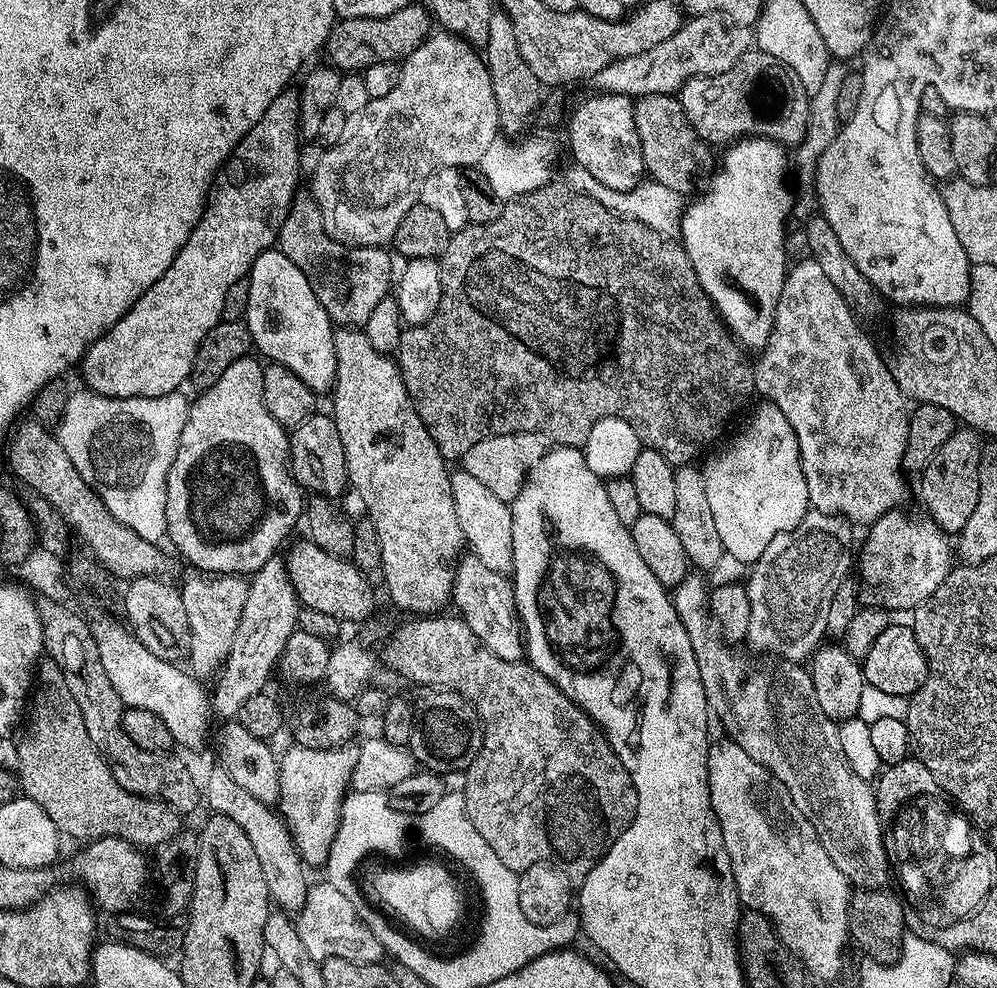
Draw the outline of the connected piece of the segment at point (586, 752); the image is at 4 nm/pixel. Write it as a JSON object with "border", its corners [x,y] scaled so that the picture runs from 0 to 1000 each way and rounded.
{"border":[[[434,621],[424,626],[410,627],[413,628],[410,632],[403,633],[386,650],[386,674],[391,679],[398,680],[403,687],[417,692],[416,694],[440,694],[457,700],[460,704],[465,705],[481,724],[481,731],[485,734],[485,750],[481,756],[481,762],[475,767],[473,774],[464,782],[465,798],[463,797],[463,805],[465,807],[466,824],[471,828],[475,840],[479,840],[479,844],[483,844],[483,848],[487,848],[487,852],[491,852],[491,860],[495,860],[495,864],[499,864],[499,868],[504,868],[506,876],[519,885],[528,882],[533,874],[552,873],[557,874],[559,879],[563,879],[570,886],[571,891],[575,893],[586,891],[588,885],[592,885],[595,877],[605,868],[608,860],[612,860],[612,856],[629,840],[634,829],[638,827],[638,801],[628,775],[624,775],[620,763],[616,763],[612,751],[602,740],[602,734],[596,732],[576,710],[568,706],[568,702],[564,702],[564,698],[560,698],[560,694],[556,694],[556,690],[552,690],[552,686],[548,686],[540,677],[529,670],[520,668],[508,670],[504,666],[499,666],[481,649],[475,642],[475,638],[471,638],[471,634],[467,634],[467,630],[462,628],[460,622],[449,622]]]}

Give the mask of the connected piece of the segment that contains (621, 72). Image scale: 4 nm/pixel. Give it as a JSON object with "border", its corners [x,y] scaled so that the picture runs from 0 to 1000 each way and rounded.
{"border":[[[696,16],[687,19],[675,36],[652,47],[648,55],[632,55],[632,59],[604,67],[596,79],[597,92],[607,97],[635,99],[652,95],[672,97],[681,94],[683,87],[698,77],[719,77],[732,71],[755,45],[756,36],[751,29],[739,28],[724,16]]]}

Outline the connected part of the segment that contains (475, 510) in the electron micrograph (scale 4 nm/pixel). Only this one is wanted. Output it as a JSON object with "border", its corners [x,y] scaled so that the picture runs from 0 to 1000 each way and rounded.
{"border":[[[464,476],[454,477],[452,484],[455,520],[459,520],[459,532],[463,532],[468,558],[489,576],[513,580],[516,573],[516,532],[511,507],[498,504],[486,490],[479,488],[479,484]]]}

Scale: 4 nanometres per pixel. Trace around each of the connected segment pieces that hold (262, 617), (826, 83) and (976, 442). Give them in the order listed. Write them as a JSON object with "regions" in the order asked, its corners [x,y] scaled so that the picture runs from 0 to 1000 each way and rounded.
{"regions":[[[[280,562],[272,563],[249,587],[247,613],[243,613],[243,626],[231,654],[231,662],[219,681],[216,698],[212,701],[212,713],[221,727],[236,726],[243,712],[254,702],[270,695],[269,687],[281,671],[281,663],[290,646],[299,638],[302,609],[291,587],[288,570]]],[[[835,61],[829,67],[828,76],[824,81],[820,91],[813,96],[811,100],[811,128],[806,144],[799,147],[797,151],[798,158],[795,157],[794,166],[796,169],[796,178],[798,174],[798,184],[795,183],[795,203],[793,220],[800,225],[808,225],[811,220],[817,218],[820,211],[818,201],[818,174],[819,165],[824,156],[828,154],[832,145],[840,139],[844,131],[845,122],[840,118],[842,92],[845,91],[845,85],[852,77],[854,68],[850,62]]],[[[970,431],[960,432],[957,439],[933,464],[926,478],[922,479],[923,506],[927,509],[930,525],[945,535],[948,540],[961,540],[973,528],[977,512],[981,512],[983,499],[984,438]]]]}

